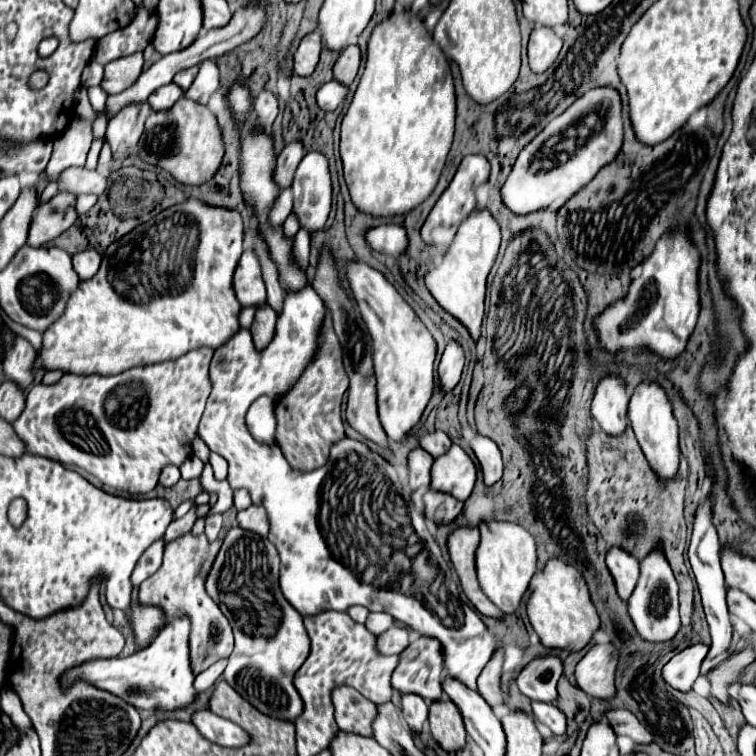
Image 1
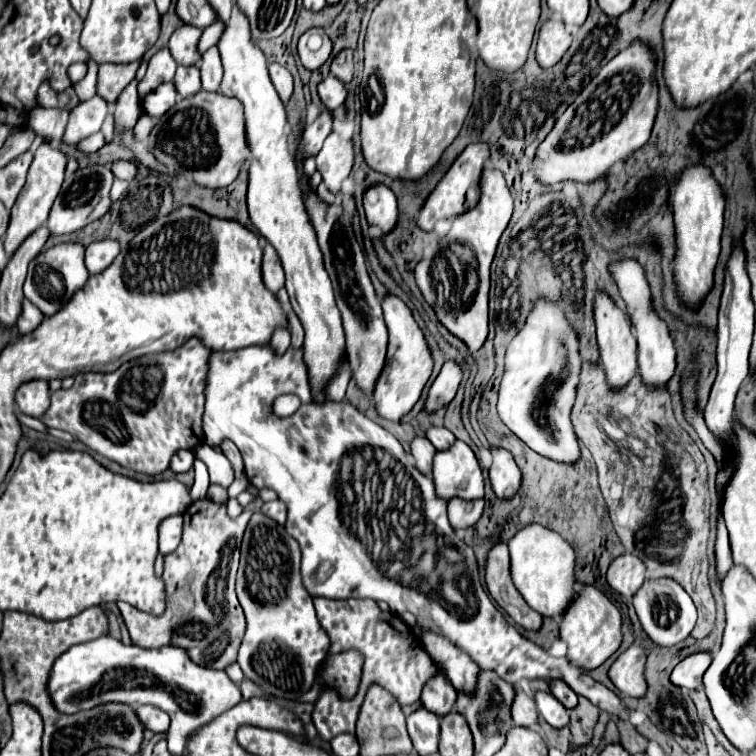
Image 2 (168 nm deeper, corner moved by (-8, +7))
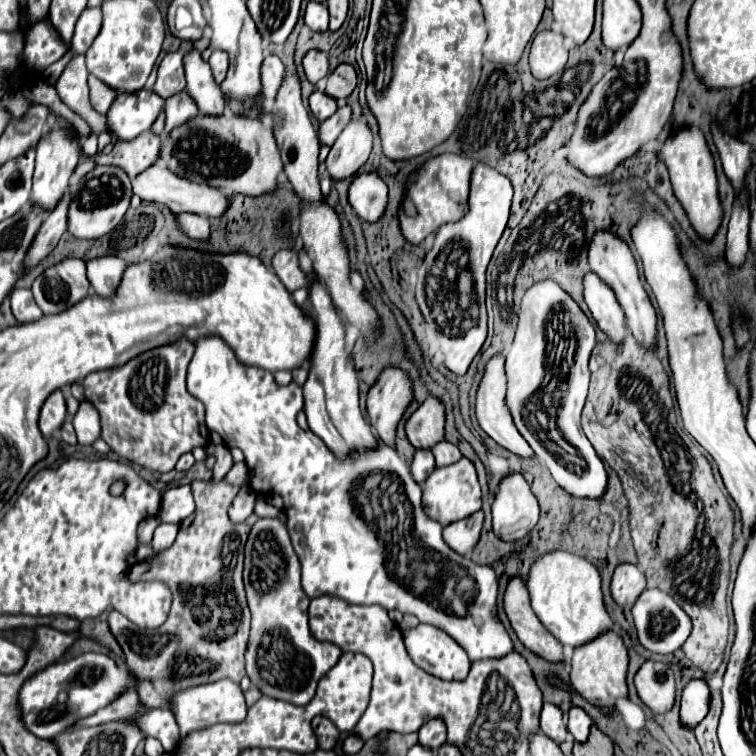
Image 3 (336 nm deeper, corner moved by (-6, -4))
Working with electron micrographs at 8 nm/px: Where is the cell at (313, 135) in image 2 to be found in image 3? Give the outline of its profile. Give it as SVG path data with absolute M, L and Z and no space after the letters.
M341 104L339 110L329 116L325 122L319 126L319 144L323 146L333 146L335 138L341 134L341 130L351 122L351 108L347 104Z

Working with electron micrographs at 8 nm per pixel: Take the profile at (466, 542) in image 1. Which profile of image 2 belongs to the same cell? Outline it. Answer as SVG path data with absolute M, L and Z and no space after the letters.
M499 543L491 549L487 561L487 589L491 597L497 601L499 607L507 611L507 615L529 631L539 631L543 625L543 617L531 609L511 579L511 561L509 561L509 547Z

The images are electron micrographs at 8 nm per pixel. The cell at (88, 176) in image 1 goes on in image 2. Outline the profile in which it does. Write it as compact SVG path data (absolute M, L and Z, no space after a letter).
M117 161L117 163L113 163L113 173L115 173L117 179L123 179L123 181L135 179L137 171L139 171L139 167L135 163L131 163L131 161Z

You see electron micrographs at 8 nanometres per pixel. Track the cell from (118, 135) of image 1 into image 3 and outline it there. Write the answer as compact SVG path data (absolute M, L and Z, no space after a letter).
M169 52L161 60L157 68L157 80L153 86L153 92L161 98L169 98L185 88L185 74L183 74L183 54L181 52Z

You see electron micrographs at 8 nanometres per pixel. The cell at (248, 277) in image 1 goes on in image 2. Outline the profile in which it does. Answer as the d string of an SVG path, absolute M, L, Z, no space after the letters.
M273 245L265 247L265 255L263 255L263 277L265 277L265 287L269 287L269 291L273 291L273 293L277 293L285 285L283 265L281 265L281 259L279 259L277 251L273 249Z

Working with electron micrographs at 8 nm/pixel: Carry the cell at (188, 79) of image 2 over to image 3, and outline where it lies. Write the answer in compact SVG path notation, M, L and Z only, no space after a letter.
M179 92L179 96L171 96L165 100L165 114L167 114L167 122L165 122L165 132L169 132L175 126L181 126L183 122L187 122L189 118L193 118L199 110L195 108L195 100L191 100L191 96L187 96L187 92Z

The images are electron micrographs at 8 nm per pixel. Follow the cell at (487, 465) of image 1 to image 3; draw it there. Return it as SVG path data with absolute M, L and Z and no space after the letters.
M521 474L501 478L493 500L493 532L501 540L519 540L539 520L539 504Z

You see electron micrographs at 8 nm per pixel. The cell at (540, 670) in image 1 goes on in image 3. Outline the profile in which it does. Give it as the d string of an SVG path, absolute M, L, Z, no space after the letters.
M573 706L567 712L567 730L575 736L577 742L585 742L587 740L589 726L591 726L591 718L589 718L589 714L583 708Z

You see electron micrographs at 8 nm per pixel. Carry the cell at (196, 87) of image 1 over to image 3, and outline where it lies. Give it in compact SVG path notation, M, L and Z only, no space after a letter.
M213 50L211 58L209 58L209 64L211 64L211 70L213 70L215 82L221 84L225 74L227 74L227 54L221 52L221 50Z

